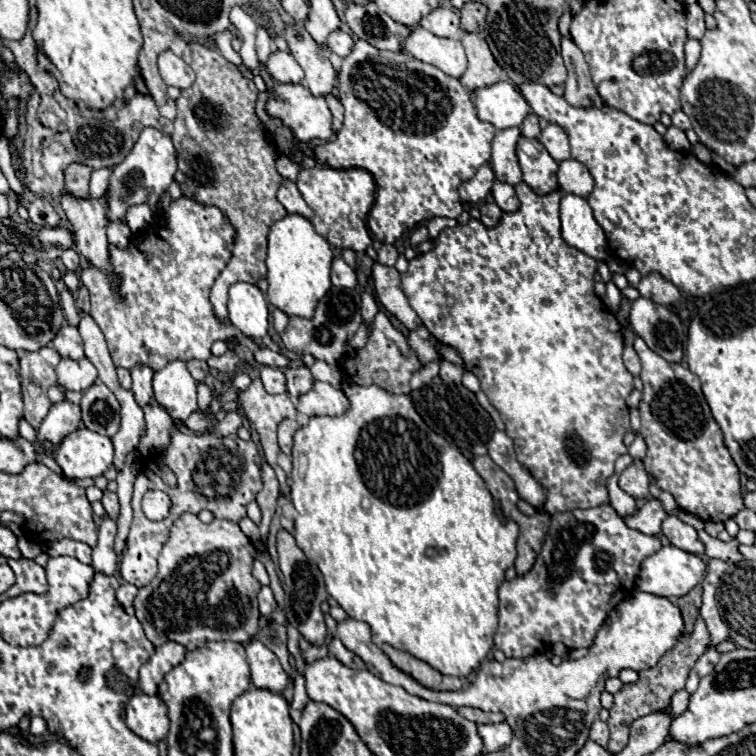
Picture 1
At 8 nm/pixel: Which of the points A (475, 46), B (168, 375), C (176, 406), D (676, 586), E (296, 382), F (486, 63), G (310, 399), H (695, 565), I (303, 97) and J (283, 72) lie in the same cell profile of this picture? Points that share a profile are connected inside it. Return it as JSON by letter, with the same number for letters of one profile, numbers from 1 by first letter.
{"A":1,"B":2,"C":2,"D":3,"E":4,"F":1,"G":5,"H":3,"I":6,"J":7}

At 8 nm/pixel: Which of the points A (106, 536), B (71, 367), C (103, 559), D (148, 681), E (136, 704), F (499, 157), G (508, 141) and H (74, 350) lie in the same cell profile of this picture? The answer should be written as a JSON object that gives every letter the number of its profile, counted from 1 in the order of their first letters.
{"A":1,"B":2,"C":1,"D":3,"E":4,"F":5,"G":5,"H":6}

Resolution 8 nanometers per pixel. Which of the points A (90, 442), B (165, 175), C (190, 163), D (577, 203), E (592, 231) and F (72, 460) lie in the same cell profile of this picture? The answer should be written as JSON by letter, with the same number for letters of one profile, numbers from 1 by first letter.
{"A":1,"B":2,"C":3,"D":4,"E":4,"F":1}

